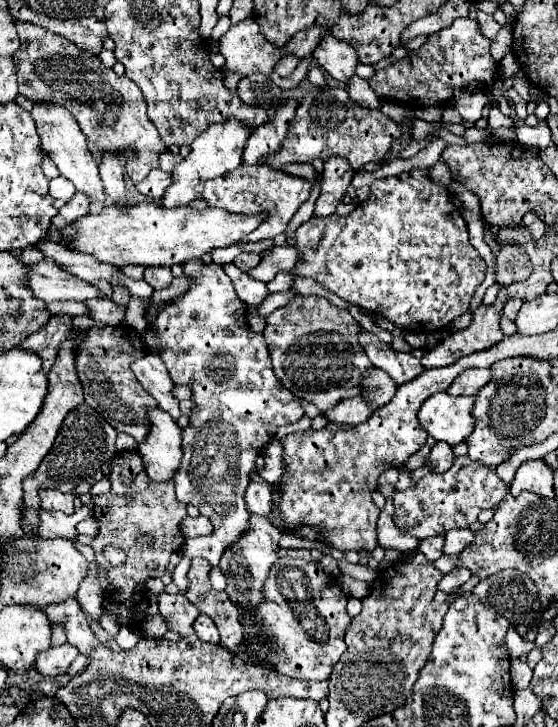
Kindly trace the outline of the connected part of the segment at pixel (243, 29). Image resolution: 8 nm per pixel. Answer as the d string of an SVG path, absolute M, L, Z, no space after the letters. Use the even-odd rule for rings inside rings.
M254 18L232 24L230 30L218 40L220 54L226 58L224 72L250 76L256 72L270 74L274 64L282 58L282 52L270 44Z

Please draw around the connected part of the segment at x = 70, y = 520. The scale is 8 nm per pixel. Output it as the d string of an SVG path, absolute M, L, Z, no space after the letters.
M88 506L76 510L72 516L66 516L62 512L46 512L46 510L38 510L38 524L36 524L36 530L38 530L38 536L42 538L76 538L78 532L76 532L76 524L86 519L92 514L92 510Z

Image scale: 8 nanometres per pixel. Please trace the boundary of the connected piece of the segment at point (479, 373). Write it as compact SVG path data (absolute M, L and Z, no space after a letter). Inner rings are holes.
M472 368L468 372L462 372L446 392L450 396L470 396L478 392L488 380L490 380L488 368Z

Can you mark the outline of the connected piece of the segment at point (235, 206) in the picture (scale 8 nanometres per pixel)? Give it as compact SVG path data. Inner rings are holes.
M242 164L236 170L228 172L226 176L208 180L202 190L202 198L208 202L208 206L216 206L232 214L262 214L262 212L266 214L262 224L250 236L242 238L240 244L260 242L260 240L276 238L278 234L282 234L288 222L292 220L294 212L300 208L302 202L308 200L308 196L310 196L310 184L306 180L290 176L282 170L274 170L266 164L258 164L258 166Z

